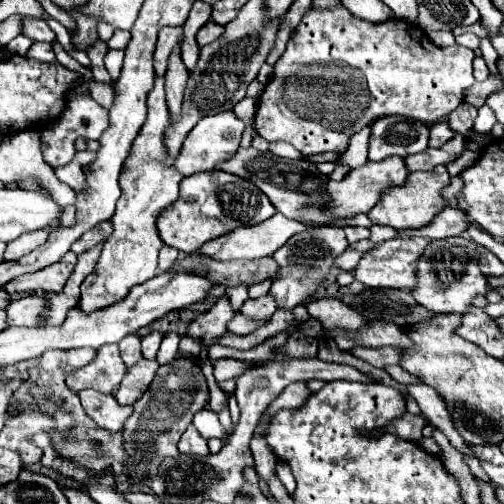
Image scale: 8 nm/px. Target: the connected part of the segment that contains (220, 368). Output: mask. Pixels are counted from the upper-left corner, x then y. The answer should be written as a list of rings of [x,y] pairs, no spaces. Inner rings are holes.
[[[225,357],[225,359],[219,359],[219,361],[215,363],[215,371],[213,371],[215,381],[221,383],[221,381],[225,381],[225,379],[237,377],[237,373],[239,373],[243,367],[245,367],[245,361],[227,359],[227,357]]]

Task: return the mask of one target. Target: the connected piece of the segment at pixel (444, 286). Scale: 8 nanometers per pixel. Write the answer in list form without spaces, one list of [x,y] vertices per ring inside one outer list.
[[[447,237],[433,241],[417,263],[419,283],[417,289],[411,291],[415,301],[435,313],[467,313],[467,307],[475,297],[485,297],[491,291],[487,277],[479,269],[479,249],[481,245],[469,237]]]

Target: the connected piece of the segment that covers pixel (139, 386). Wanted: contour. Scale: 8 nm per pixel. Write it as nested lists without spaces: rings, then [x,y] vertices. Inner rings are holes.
[[[141,359],[133,369],[129,369],[125,379],[119,385],[119,391],[115,393],[117,403],[119,405],[133,405],[133,401],[137,401],[137,397],[141,397],[141,393],[153,381],[157,367],[159,367],[157,361]]]

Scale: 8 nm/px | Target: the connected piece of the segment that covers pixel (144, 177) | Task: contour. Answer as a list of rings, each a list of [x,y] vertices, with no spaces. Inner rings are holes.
[[[155,75],[155,85],[147,95],[147,121],[135,137],[119,177],[123,195],[119,197],[115,215],[111,217],[115,229],[113,237],[109,237],[109,241],[103,245],[95,271],[87,275],[81,283],[79,307],[87,313],[125,299],[125,293],[129,293],[133,285],[145,283],[157,275],[157,255],[163,243],[157,233],[155,221],[163,213],[163,209],[171,207],[179,199],[179,181],[183,179],[183,175],[173,165],[167,165],[169,153],[163,139],[169,125],[169,111],[163,85],[165,77]]]

